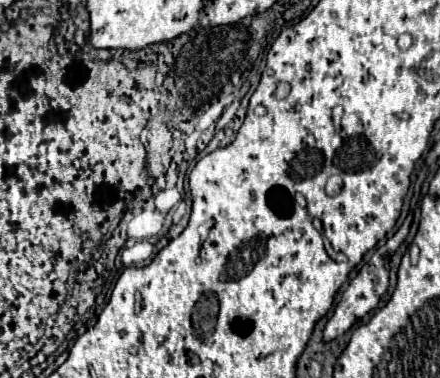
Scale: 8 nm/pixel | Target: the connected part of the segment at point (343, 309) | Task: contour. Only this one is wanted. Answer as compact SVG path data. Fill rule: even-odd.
M410 213L400 229L398 229L382 247L378 247L378 249L374 251L372 259L370 259L370 261L358 271L358 275L350 281L348 289L344 291L340 303L338 303L336 309L334 309L334 315L328 319L328 323L326 323L326 327L324 327L324 337L326 337L326 341L332 341L332 339L344 335L358 319L362 319L368 311L372 311L372 309L378 305L380 297L382 297L382 295L386 293L386 289L388 289L388 259L390 259L390 255L400 247L404 239L406 239L413 221L412 219L413 214Z

